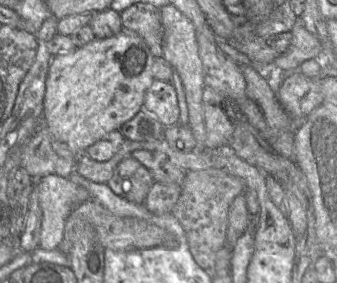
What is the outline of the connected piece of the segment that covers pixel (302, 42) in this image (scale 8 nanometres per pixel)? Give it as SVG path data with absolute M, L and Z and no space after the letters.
M301 17L290 31L292 41L289 48L280 54L273 63L281 69L297 69L303 62L315 59L321 51L321 43L304 26Z

